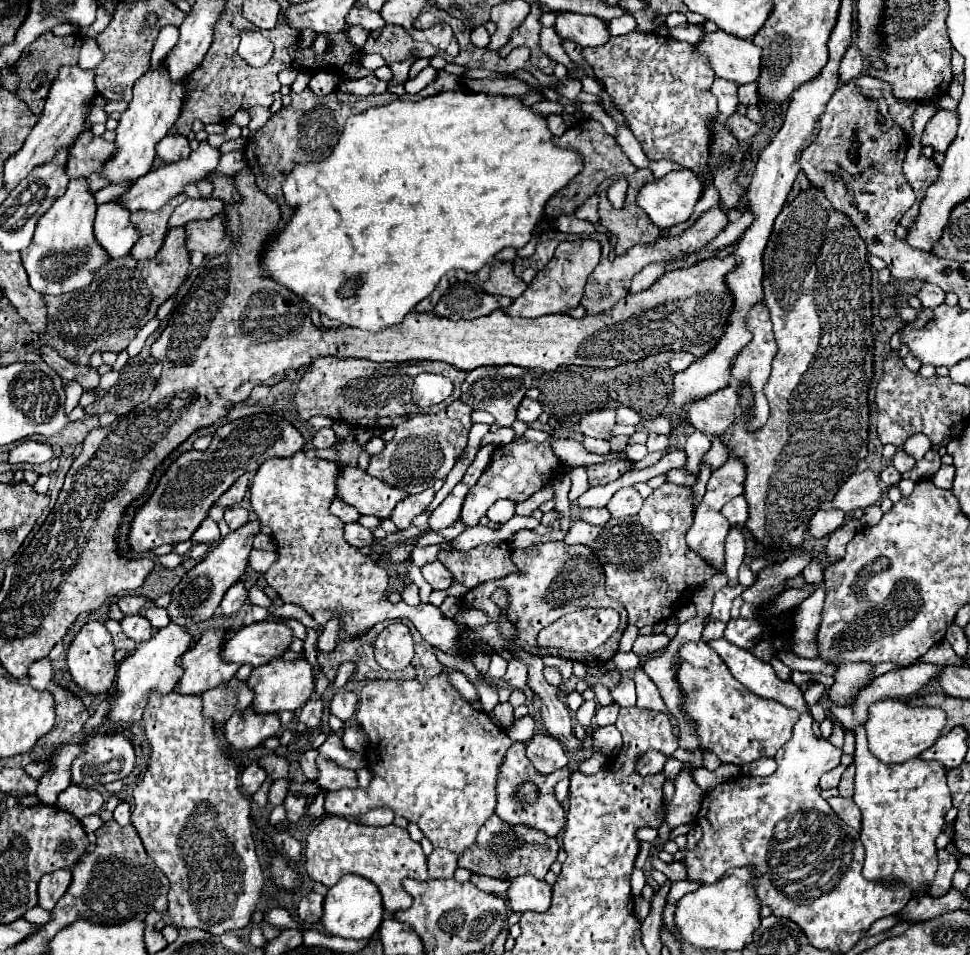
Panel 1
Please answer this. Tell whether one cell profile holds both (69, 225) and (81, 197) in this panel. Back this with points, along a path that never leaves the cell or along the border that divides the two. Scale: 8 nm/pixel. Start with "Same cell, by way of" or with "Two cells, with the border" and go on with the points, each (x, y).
Same cell, by way of (77, 210)

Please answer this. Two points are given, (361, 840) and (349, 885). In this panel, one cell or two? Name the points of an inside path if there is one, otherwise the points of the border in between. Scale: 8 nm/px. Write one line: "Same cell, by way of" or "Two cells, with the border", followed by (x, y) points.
Two cells, with the border (328, 888), (336, 885), (341, 877), (348, 874), (366, 877), (379, 888), (386, 913)

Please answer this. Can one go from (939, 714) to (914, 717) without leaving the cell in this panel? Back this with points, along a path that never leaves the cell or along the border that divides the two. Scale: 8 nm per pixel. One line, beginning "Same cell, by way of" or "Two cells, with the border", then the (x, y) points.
Same cell, by way of (931, 722), (917, 726)

